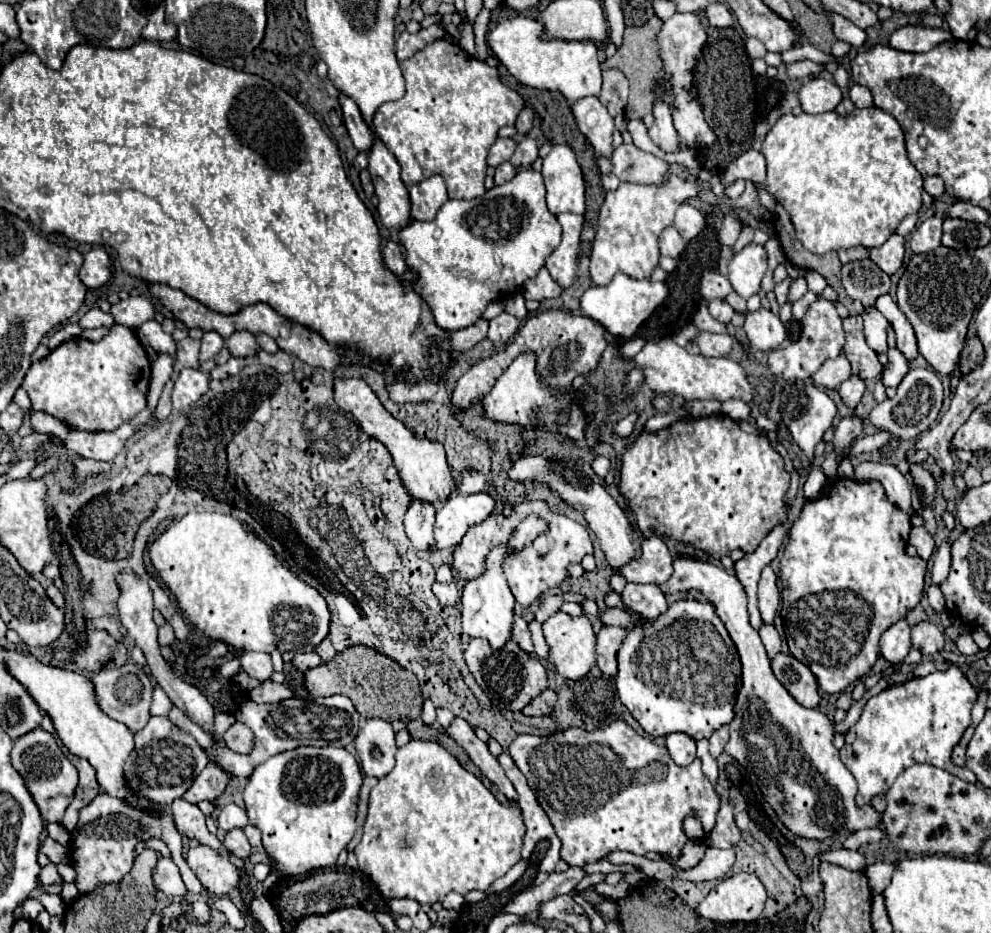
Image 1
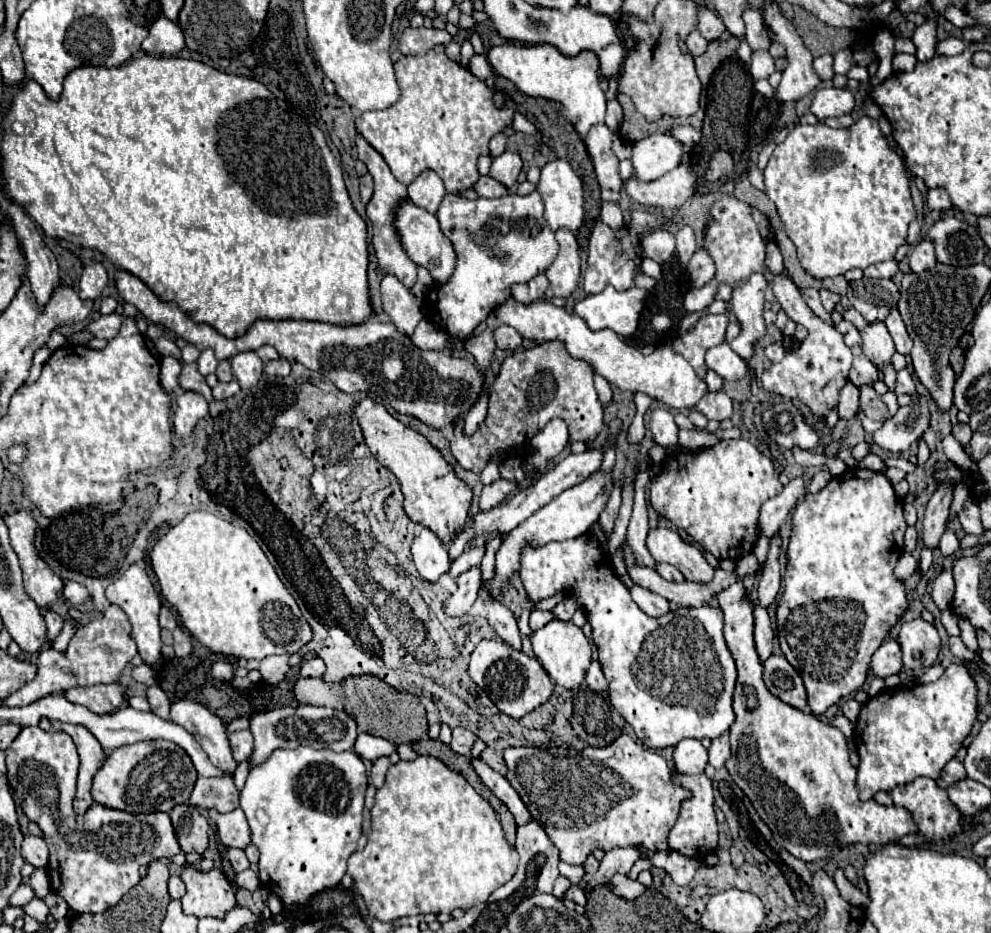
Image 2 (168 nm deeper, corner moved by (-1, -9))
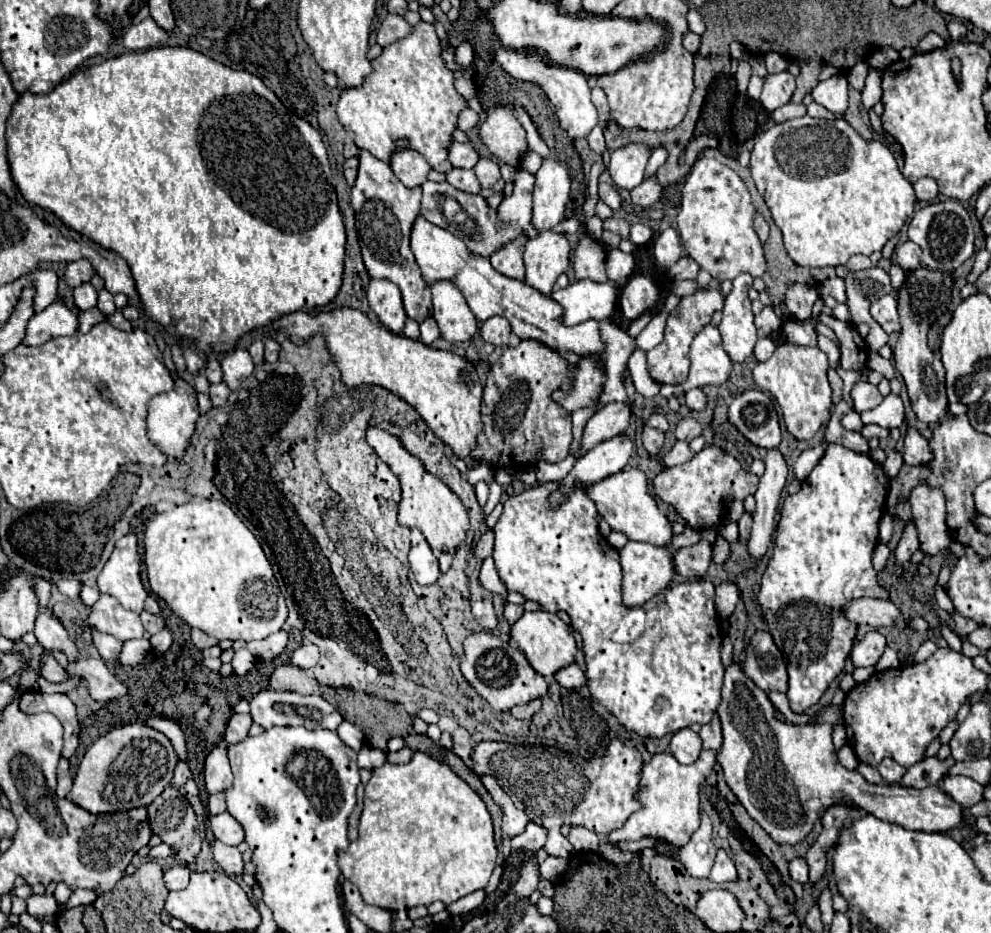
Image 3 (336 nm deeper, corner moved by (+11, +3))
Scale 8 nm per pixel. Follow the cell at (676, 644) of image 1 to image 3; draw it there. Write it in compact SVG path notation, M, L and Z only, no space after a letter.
M546 483L546 485L538 485L538 487L530 487L518 495L512 495L506 503L504 503L504 511L494 527L494 535L496 535L496 545L494 545L494 561L496 561L496 569L500 579L506 583L508 591L518 591L522 593L526 599L538 601L542 605L542 609L546 611L566 611L572 619L572 627L582 635L582 643L584 643L584 655L586 655L586 675L588 675L588 687L592 697L602 703L628 731L634 731L642 737L664 737L668 733L676 733L684 727L690 727L692 723L710 723L716 707L720 705L722 697L720 697L720 687L722 687L722 677L724 677L724 665L720 659L720 647L722 647L722 629L718 623L718 613L714 607L714 585L710 581L688 581L688 583L678 583L668 587L666 591L658 593L656 597L652 597L650 601L646 601L642 607L626 607L622 603L622 591L620 591L620 581L622 581L622 569L620 569L620 561L618 561L618 551L614 547L610 547L610 543L600 535L598 531L598 511L594 501L590 501L586 497L586 493L582 489L574 489L574 493L570 495L568 503L562 505L560 509L550 509L548 507L548 495L556 489L554 483Z

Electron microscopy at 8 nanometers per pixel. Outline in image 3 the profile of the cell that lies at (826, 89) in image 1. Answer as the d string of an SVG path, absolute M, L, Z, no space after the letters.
M836 75L826 81L820 81L812 89L812 97L816 103L824 105L828 111L844 113L848 109L848 81L846 81L846 77Z

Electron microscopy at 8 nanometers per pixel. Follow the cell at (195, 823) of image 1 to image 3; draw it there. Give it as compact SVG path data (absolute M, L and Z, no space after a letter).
M166 787L148 805L148 817L152 833L176 851L178 861L192 863L200 851L200 833L188 799L176 787Z

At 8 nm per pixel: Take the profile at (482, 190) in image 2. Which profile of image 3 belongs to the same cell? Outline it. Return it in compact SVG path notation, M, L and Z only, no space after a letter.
M452 169L448 175L448 183L456 189L462 189L466 193L480 193L482 187L478 185L478 177L472 169Z

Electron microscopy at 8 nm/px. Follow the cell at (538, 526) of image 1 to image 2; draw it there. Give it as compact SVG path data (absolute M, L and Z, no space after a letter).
M598 469L586 481L562 491L548 505L544 505L540 511L536 511L532 517L528 517L522 525L518 525L496 551L496 577L486 585L492 593L492 597L498 599L498 595L504 591L504 585L508 583L508 577L514 571L518 571L518 549L522 549L522 545L526 545L526 541L534 541L534 545L544 545L550 541L564 541L564 539L580 537L598 521L598 515L604 511L612 489L614 489L612 471Z

